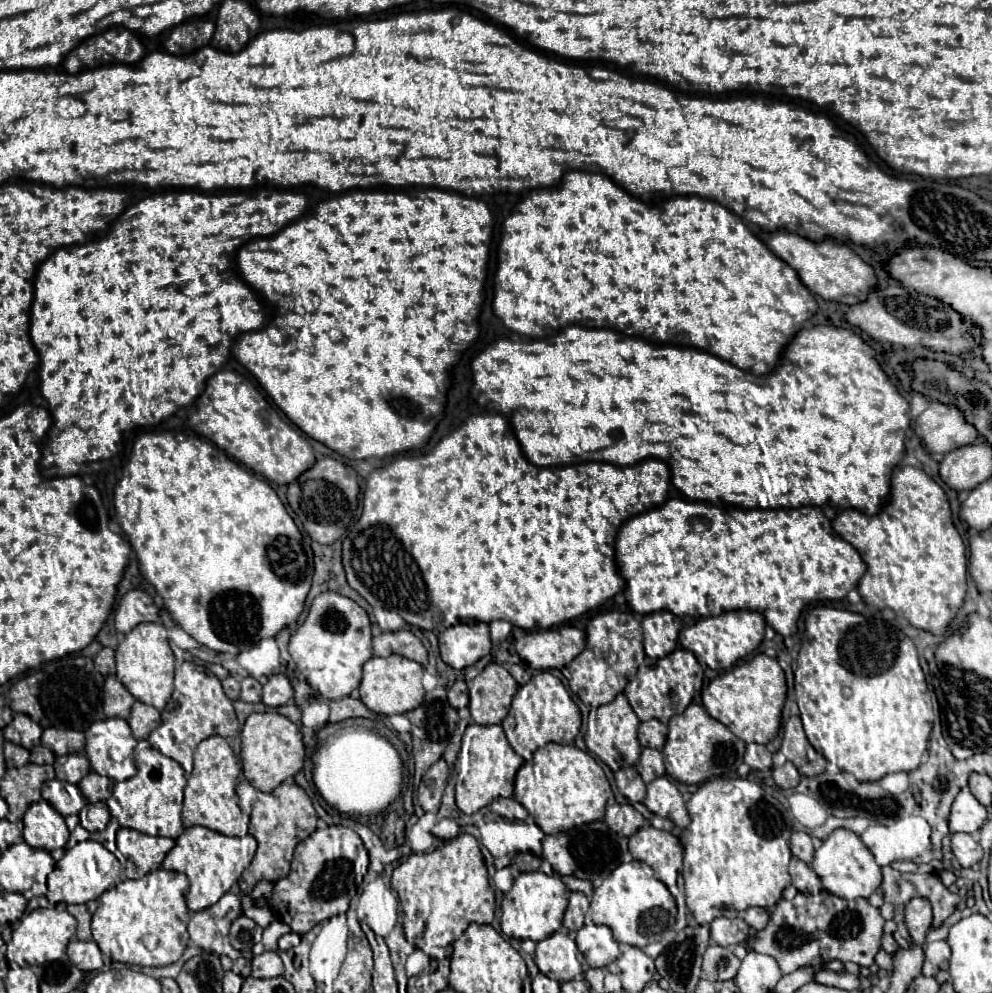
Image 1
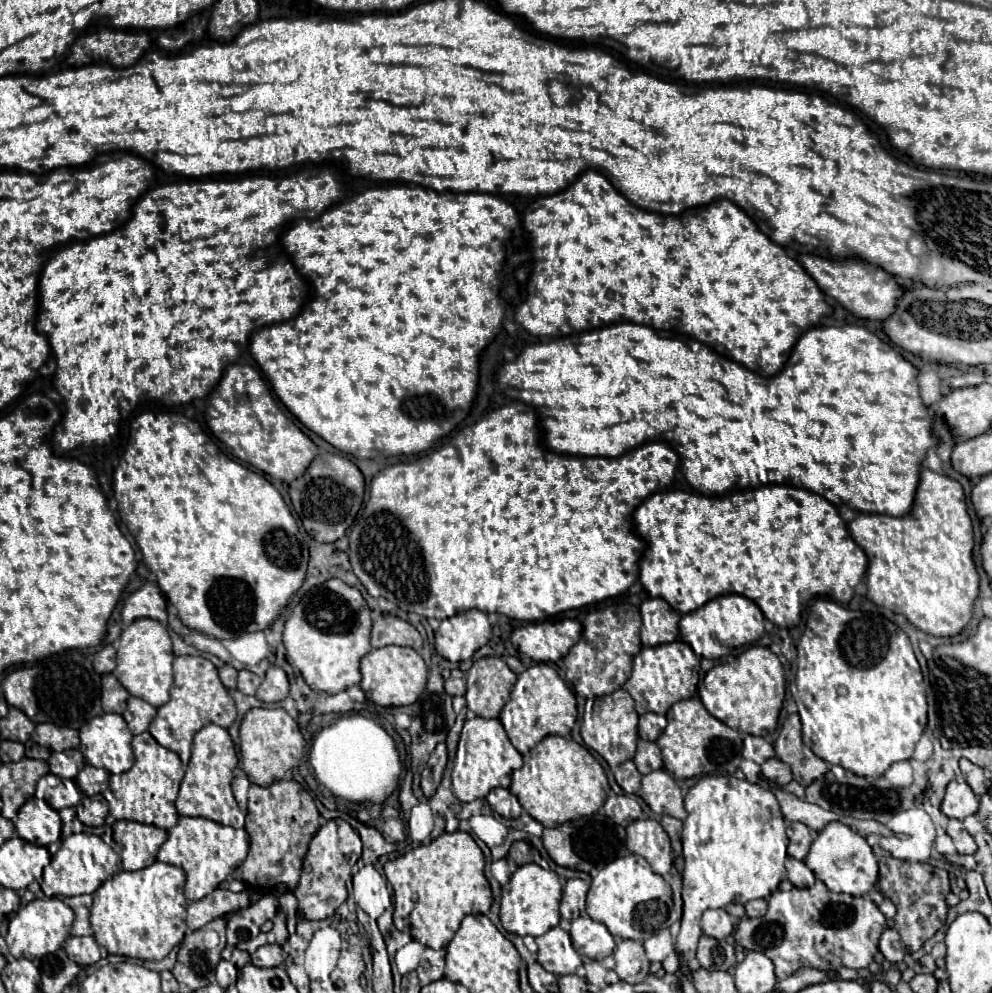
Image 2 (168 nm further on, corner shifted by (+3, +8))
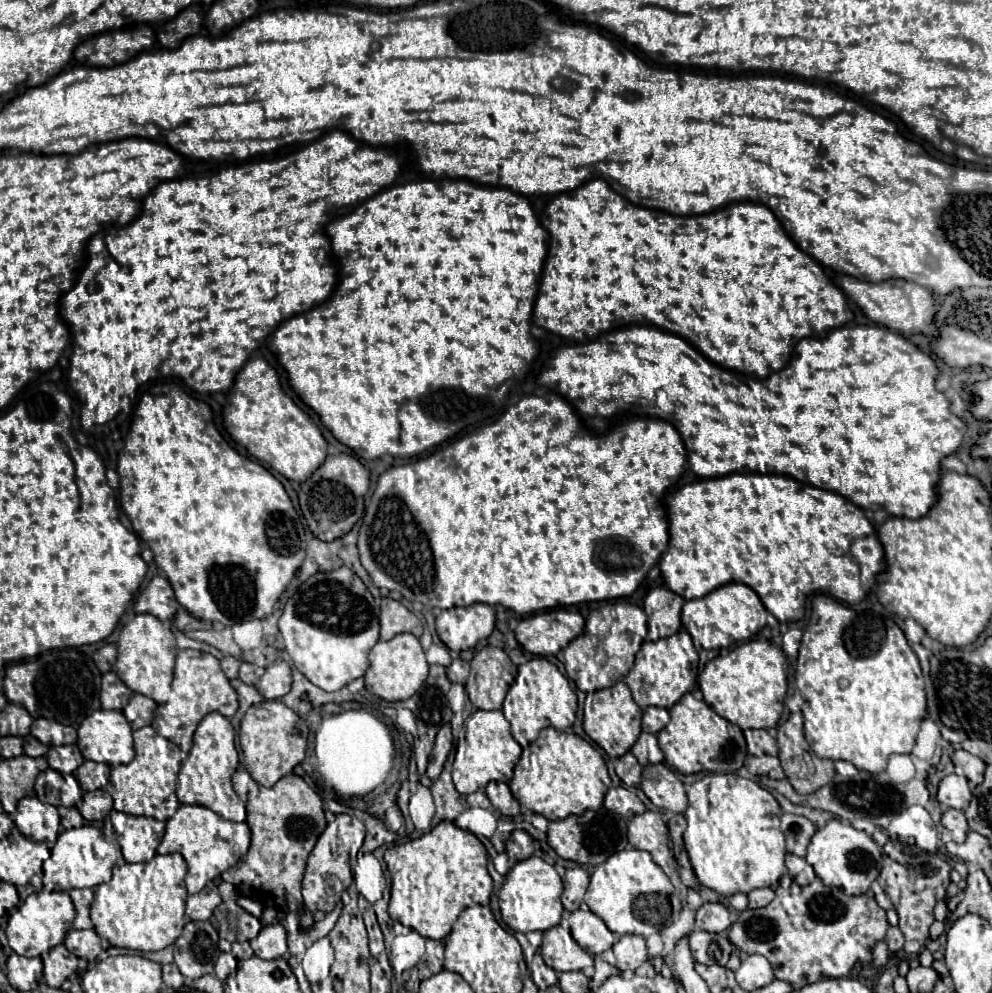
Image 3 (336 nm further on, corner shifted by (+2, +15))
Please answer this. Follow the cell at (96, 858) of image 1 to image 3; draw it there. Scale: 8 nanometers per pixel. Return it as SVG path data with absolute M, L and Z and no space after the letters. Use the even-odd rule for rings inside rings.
M95 826L71 828L59 834L57 844L51 850L49 860L43 864L43 886L45 890L73 890L73 888L95 888L111 880L111 870L121 862L121 848L117 842L105 838Z

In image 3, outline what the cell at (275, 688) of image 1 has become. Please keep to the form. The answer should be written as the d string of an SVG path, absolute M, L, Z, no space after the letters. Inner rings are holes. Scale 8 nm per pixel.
M277 660L265 668L265 674L255 686L265 700L275 700L291 690L291 668L287 662Z

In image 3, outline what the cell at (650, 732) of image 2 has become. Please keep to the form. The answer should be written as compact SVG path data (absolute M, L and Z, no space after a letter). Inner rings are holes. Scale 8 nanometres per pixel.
M649 706L643 710L643 730L649 734L657 734L669 724L669 712L665 708Z

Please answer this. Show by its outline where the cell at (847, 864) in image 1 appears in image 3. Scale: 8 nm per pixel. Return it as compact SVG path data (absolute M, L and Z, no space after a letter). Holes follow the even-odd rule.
M835 818L815 832L807 846L805 860L813 866L825 886L841 888L845 894L865 894L881 870L881 850L875 840L865 832L855 830L851 824Z

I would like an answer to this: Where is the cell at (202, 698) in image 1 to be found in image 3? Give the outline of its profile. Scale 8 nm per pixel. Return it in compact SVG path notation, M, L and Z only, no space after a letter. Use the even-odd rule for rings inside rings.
M179 650L177 666L175 666L175 680L171 688L171 696L165 704L159 704L155 710L153 728L173 744L177 744L185 754L191 748L193 732L203 716L209 712L219 712L231 718L239 708L237 692L231 688L227 676L223 674L219 660L213 654L199 652L199 650Z

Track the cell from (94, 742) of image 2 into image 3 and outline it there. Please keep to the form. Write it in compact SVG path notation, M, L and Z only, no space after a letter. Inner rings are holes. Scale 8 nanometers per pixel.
M97 710L81 722L77 746L85 760L121 766L135 758L131 734L131 726L123 712Z

